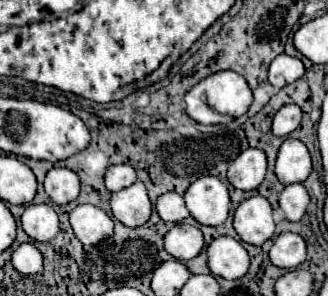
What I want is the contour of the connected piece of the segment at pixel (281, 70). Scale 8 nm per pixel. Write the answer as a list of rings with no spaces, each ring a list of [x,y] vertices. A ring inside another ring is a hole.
[[[285,53],[275,57],[271,67],[269,67],[269,83],[277,89],[301,79],[303,75],[305,75],[305,67],[303,67],[301,59],[289,57]]]

